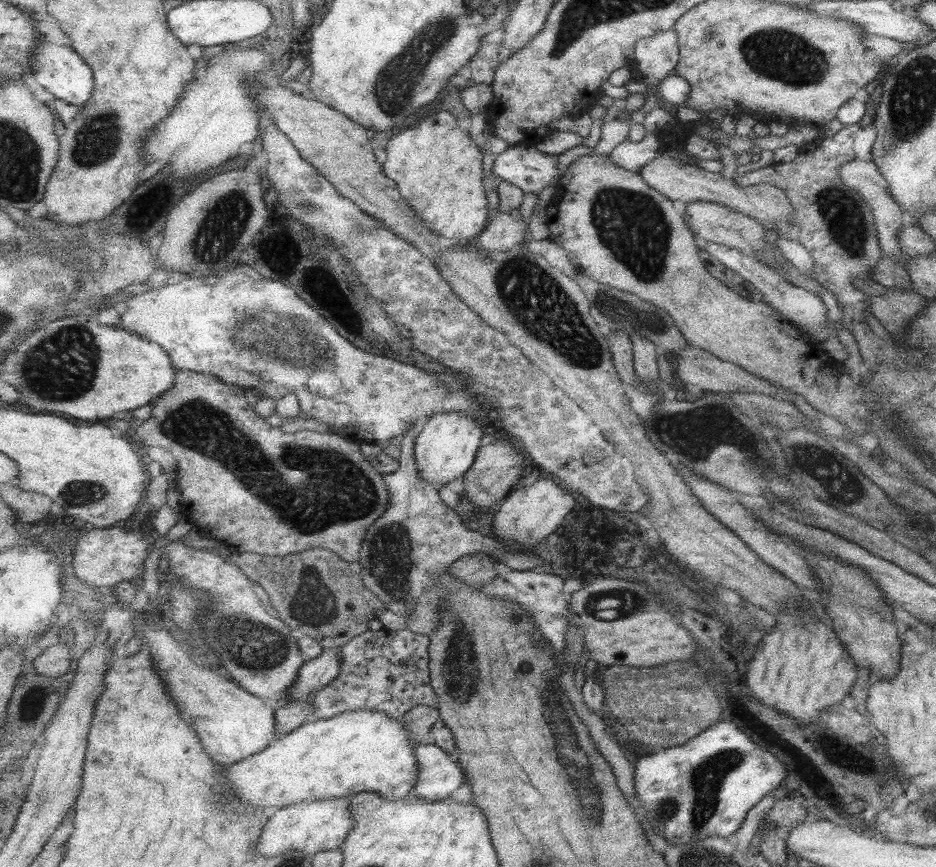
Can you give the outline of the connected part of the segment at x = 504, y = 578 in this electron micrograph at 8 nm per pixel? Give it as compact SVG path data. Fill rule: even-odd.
M503 568L495 578L488 580L480 590L485 594L496 596L496 598L508 598L517 604L525 612L528 612L538 622L540 630L549 640L551 646L558 652L565 650L565 638L570 628L570 602L565 598L565 580L561 576L553 575L551 572L543 572L547 569L533 571L508 570Z

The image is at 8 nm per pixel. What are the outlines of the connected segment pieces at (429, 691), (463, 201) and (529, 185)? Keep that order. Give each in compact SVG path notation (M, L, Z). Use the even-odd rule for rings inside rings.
M382 628L379 631L367 631L355 636L345 646L337 647L335 652L342 658L339 676L328 684L323 690L318 691L313 697L316 711L313 718L333 718L347 711L379 710L393 718L400 718L412 708L424 704L425 706L439 705L439 697L434 691L430 675L430 637L413 632L412 630L389 630Z
M438 111L423 120L419 128L392 136L386 145L388 159L384 171L398 184L421 220L442 238L459 244L467 244L464 240L479 235L489 223L491 212L478 142L471 139L448 111Z
M536 142L508 146L496 157L494 172L502 180L536 195L555 178L563 174L559 160L537 148Z

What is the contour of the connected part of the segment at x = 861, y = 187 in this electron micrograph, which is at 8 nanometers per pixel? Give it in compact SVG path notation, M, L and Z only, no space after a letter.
M853 159L844 162L838 168L838 174L839 179L841 179L841 184L858 192L858 195L868 204L881 252L885 255L889 255L894 261L899 261L903 265L905 261L908 261L909 256L900 250L897 244L896 234L902 226L911 225L912 219L892 200L887 190L887 183L879 176L876 166L871 161L863 162L863 160Z

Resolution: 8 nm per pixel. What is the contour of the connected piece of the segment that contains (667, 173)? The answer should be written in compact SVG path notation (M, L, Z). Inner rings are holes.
M662 154L659 158L646 164L639 173L647 184L672 200L680 200L685 203L707 201L722 204L735 212L751 217L754 221L763 220L767 224L771 222L773 224L794 223L790 201L780 188L771 186L769 183L737 186L733 180L725 180L720 172L709 172L691 162L681 162L667 154Z

